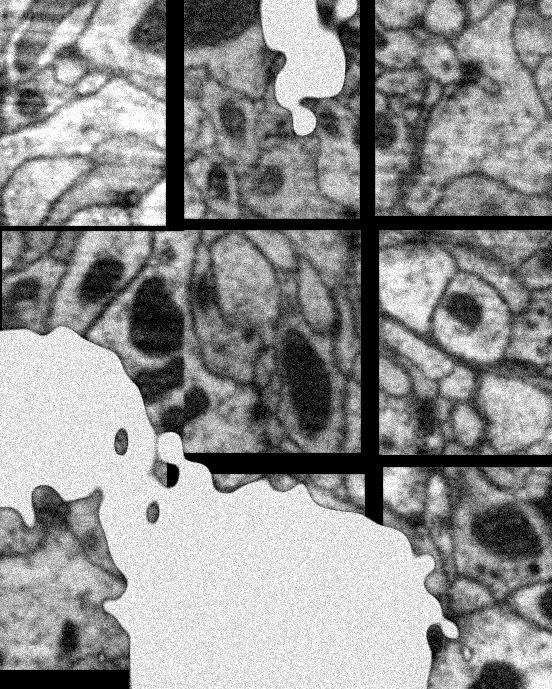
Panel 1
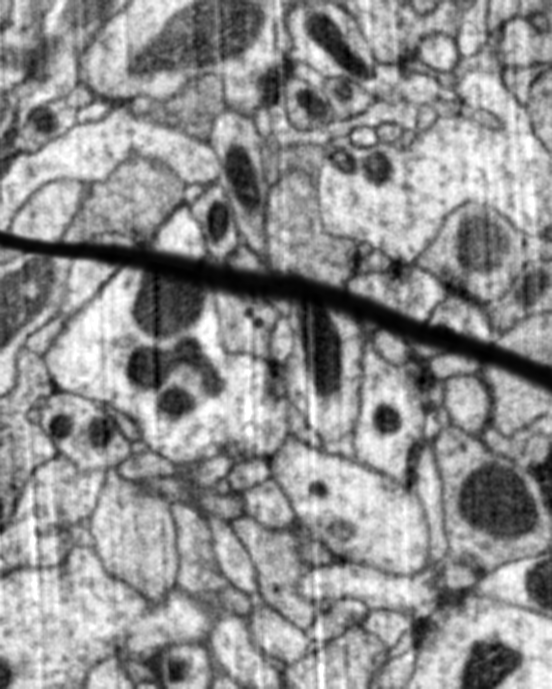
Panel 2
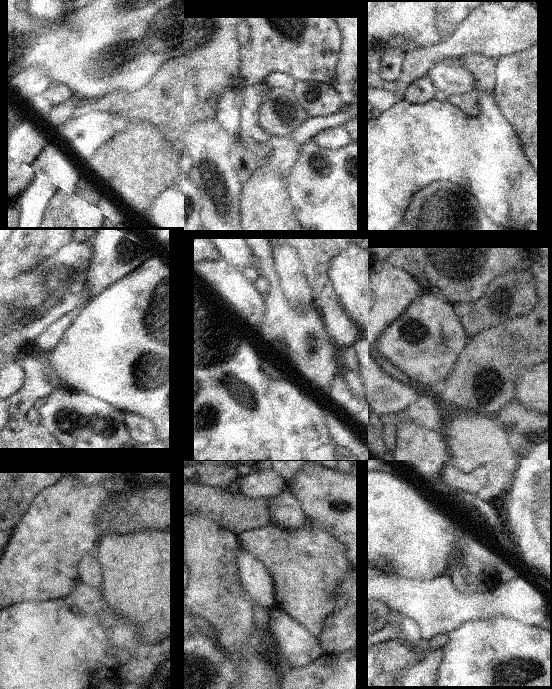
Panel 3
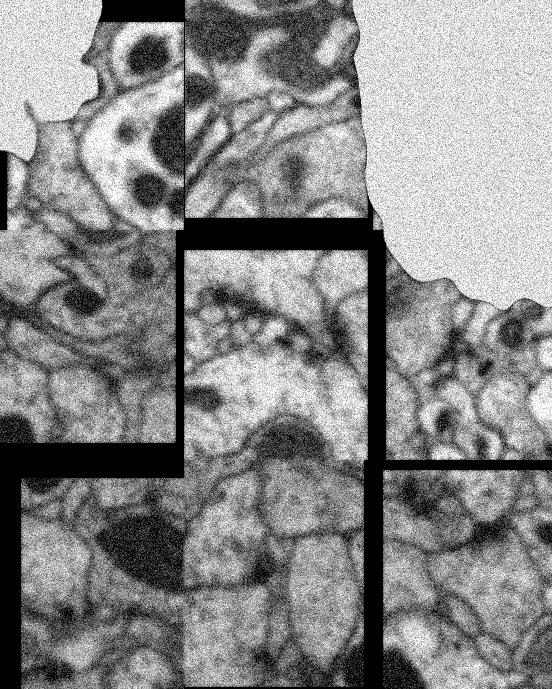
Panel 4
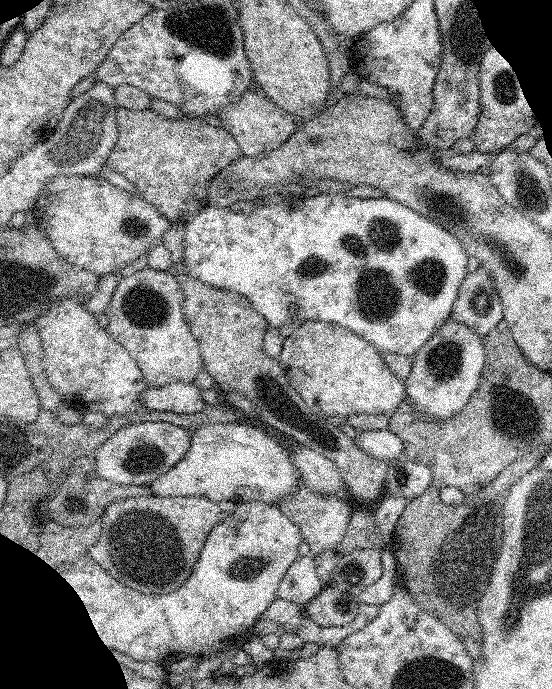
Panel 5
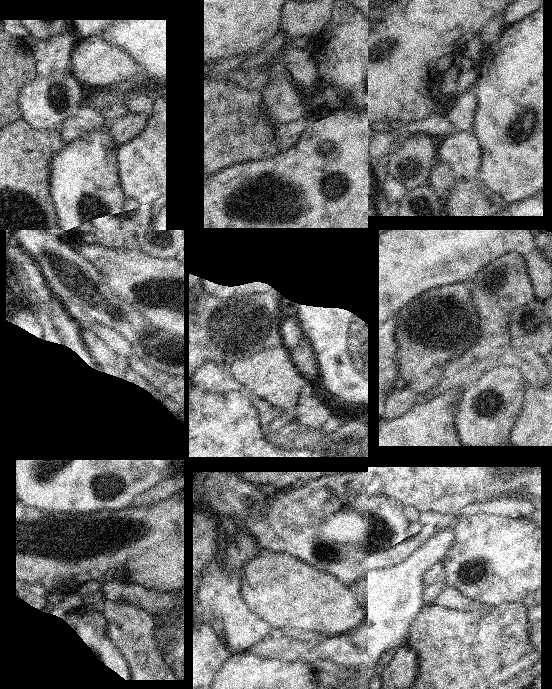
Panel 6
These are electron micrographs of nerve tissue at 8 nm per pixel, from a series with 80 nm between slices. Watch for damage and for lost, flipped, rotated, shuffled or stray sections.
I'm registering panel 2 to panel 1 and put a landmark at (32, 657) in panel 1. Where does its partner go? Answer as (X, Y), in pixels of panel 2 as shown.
(52, 666)

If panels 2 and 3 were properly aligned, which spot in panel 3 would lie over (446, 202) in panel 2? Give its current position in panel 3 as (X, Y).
(412, 185)

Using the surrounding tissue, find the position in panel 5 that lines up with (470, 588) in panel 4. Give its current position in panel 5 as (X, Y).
(183, 139)

